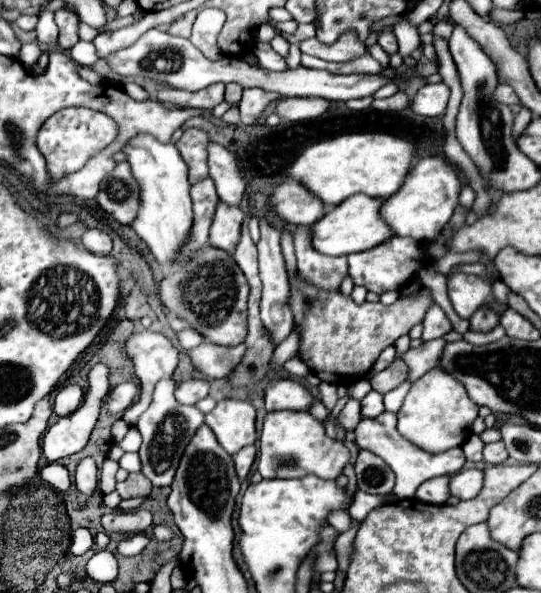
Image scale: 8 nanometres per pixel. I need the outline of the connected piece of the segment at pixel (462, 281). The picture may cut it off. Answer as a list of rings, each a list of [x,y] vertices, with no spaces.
[[[448,273],[446,279],[448,279],[448,297],[454,305],[454,311],[460,317],[470,317],[482,305],[492,305],[498,313],[504,311],[504,307],[500,307],[492,297],[490,281],[466,273]]]

